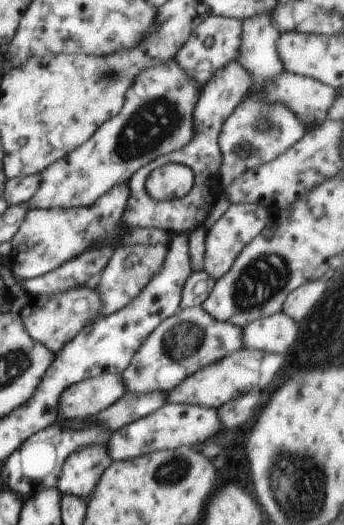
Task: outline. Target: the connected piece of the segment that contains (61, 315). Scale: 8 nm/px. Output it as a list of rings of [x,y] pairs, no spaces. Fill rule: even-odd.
[[[92,281],[92,283],[75,288],[75,290],[59,292],[55,296],[33,294],[26,301],[21,314],[27,334],[51,352],[57,353],[68,342],[71,342],[87,324],[92,323],[101,315],[101,308],[103,308],[103,302],[99,298],[97,286]]]

